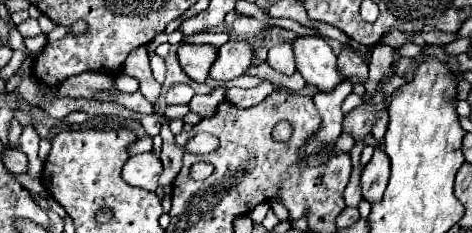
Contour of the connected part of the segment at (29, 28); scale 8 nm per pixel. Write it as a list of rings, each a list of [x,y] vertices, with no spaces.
[[[28,18],[26,22],[18,24],[18,32],[22,34],[22,38],[28,38],[28,36],[38,36],[38,34],[40,34],[40,26],[38,26],[38,22],[36,22],[36,20]]]

